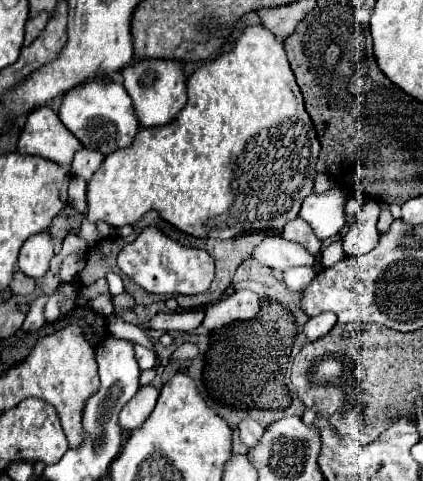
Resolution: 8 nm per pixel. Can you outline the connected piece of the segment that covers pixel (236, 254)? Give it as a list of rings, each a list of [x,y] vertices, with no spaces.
[[[263,232],[257,234],[245,234],[239,238],[231,238],[231,240],[201,240],[201,238],[187,238],[187,246],[193,248],[201,248],[205,252],[209,252],[215,260],[215,278],[211,282],[211,288],[207,292],[203,292],[199,298],[189,298],[187,302],[191,304],[193,300],[203,306],[203,304],[213,304],[217,302],[223,292],[227,290],[227,286],[233,280],[235,270],[239,268],[239,264],[247,258],[251,258],[251,252],[257,248],[257,244],[265,238]]]

